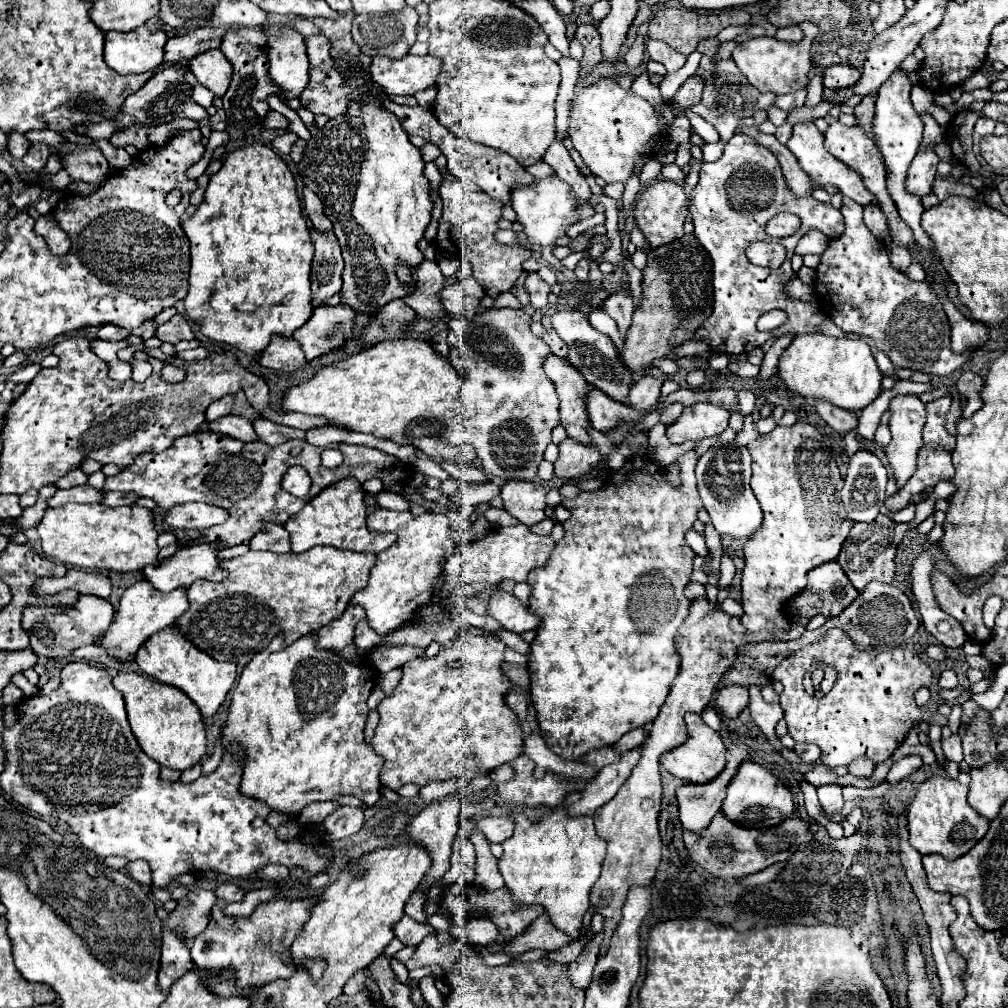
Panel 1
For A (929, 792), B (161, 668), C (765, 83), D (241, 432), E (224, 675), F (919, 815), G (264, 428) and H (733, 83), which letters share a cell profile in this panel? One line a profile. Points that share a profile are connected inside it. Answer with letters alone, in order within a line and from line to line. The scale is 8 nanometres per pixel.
A F
B E
C
D
G
H

